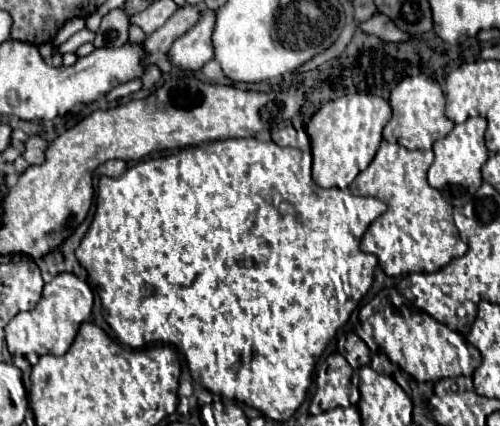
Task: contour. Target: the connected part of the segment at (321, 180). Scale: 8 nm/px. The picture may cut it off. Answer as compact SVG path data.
M351 92L349 96L327 102L305 126L311 143L312 178L315 184L321 188L345 190L353 178L373 160L377 146L381 144L381 132L389 118L389 102L373 94Z

